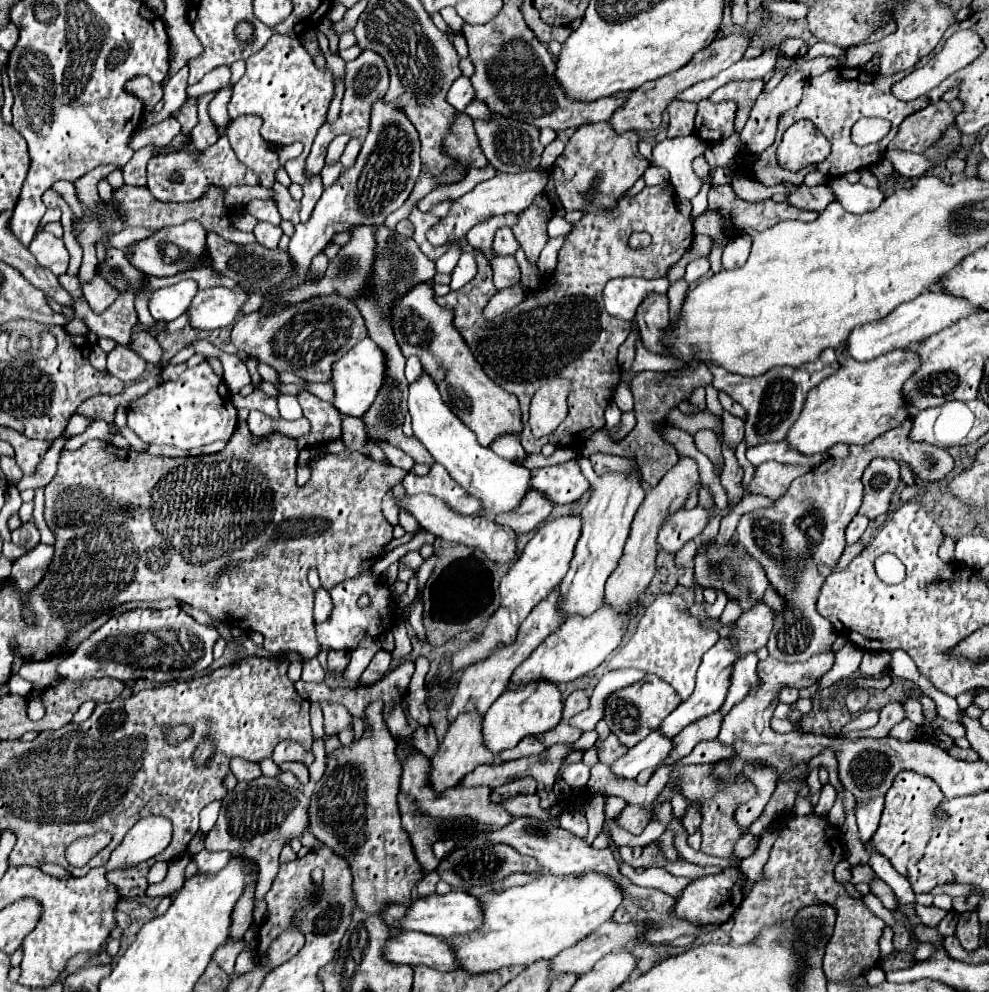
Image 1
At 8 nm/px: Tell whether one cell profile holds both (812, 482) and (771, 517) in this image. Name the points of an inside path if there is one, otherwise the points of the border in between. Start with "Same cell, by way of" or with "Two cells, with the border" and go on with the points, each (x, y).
Same cell, by way of (791, 505)

